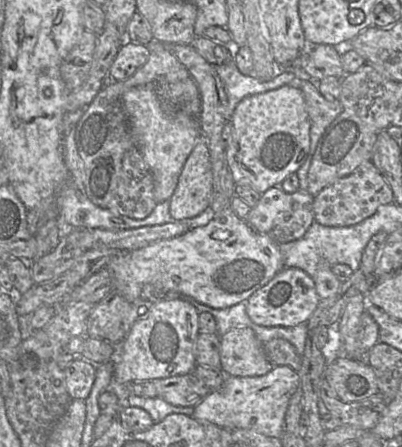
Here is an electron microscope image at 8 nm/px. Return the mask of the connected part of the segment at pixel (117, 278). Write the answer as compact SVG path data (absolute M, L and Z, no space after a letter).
M231 204L205 226L137 250L118 252L104 267L113 278L113 291L129 302L152 304L163 298L191 297L215 309L245 302L285 268L280 245L238 218Z

